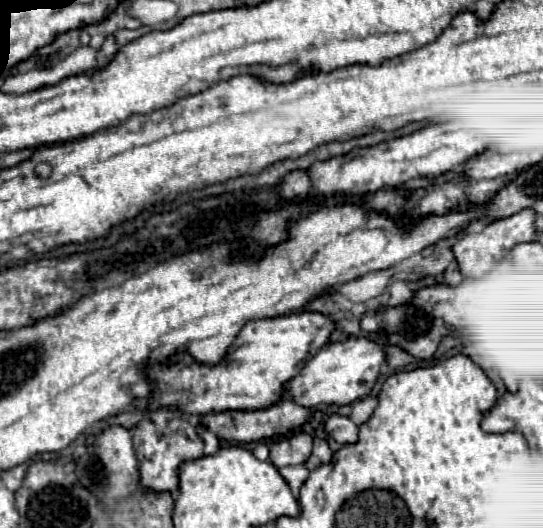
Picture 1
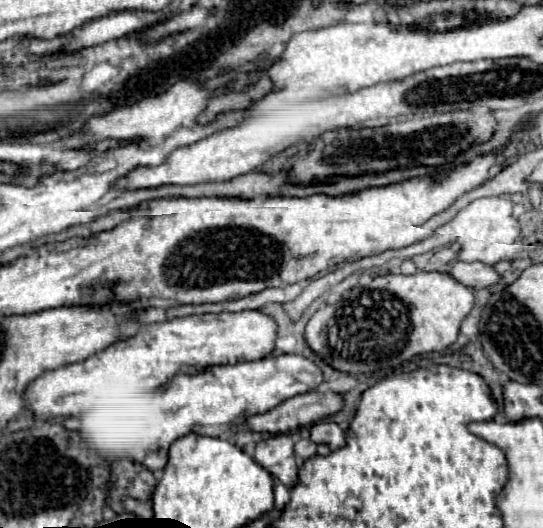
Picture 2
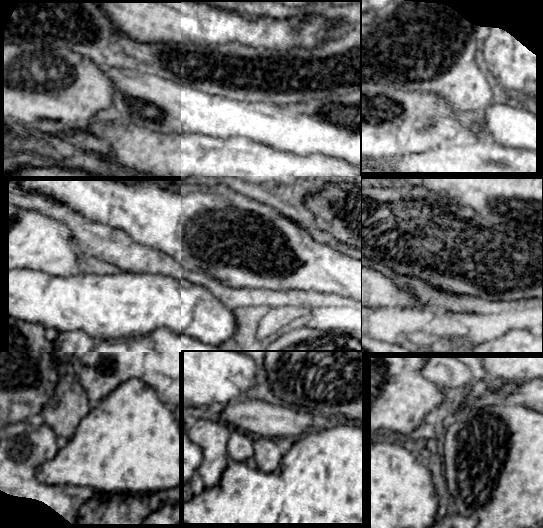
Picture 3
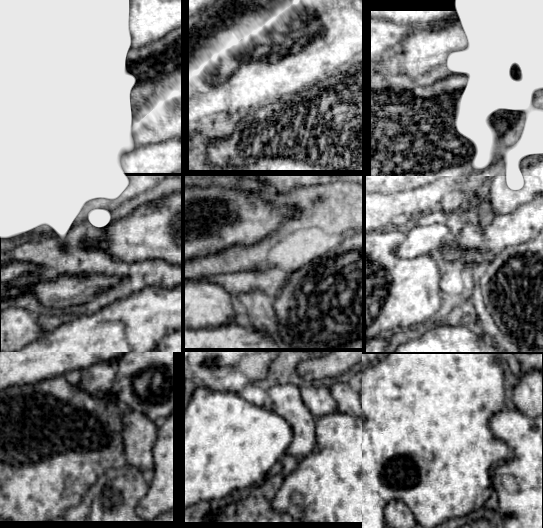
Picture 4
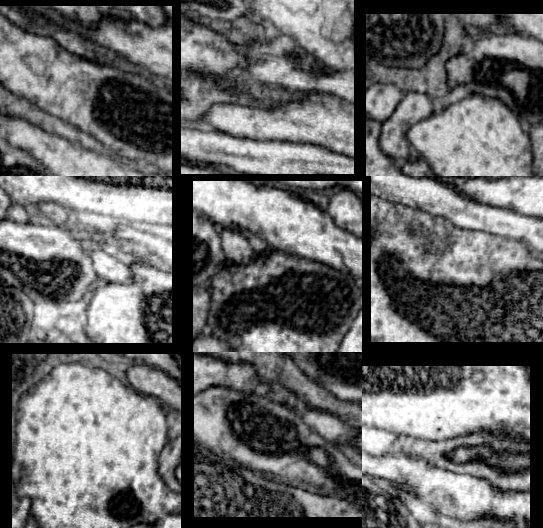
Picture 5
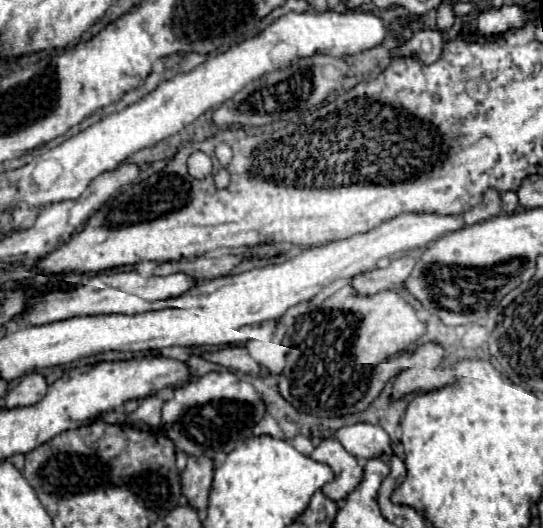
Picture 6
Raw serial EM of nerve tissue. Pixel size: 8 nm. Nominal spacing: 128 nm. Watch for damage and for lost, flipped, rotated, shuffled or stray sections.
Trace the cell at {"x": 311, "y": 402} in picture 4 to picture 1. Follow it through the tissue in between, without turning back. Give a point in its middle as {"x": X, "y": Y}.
{"x": 322, "y": 455}

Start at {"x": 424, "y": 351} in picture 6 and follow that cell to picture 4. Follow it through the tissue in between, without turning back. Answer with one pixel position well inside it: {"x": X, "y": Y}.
{"x": 341, "y": 359}

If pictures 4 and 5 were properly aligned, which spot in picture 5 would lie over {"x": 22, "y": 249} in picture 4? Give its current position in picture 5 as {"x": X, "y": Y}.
{"x": 308, "y": 115}

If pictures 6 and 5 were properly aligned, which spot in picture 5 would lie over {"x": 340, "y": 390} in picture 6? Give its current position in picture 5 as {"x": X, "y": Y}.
{"x": 397, "y": 49}

